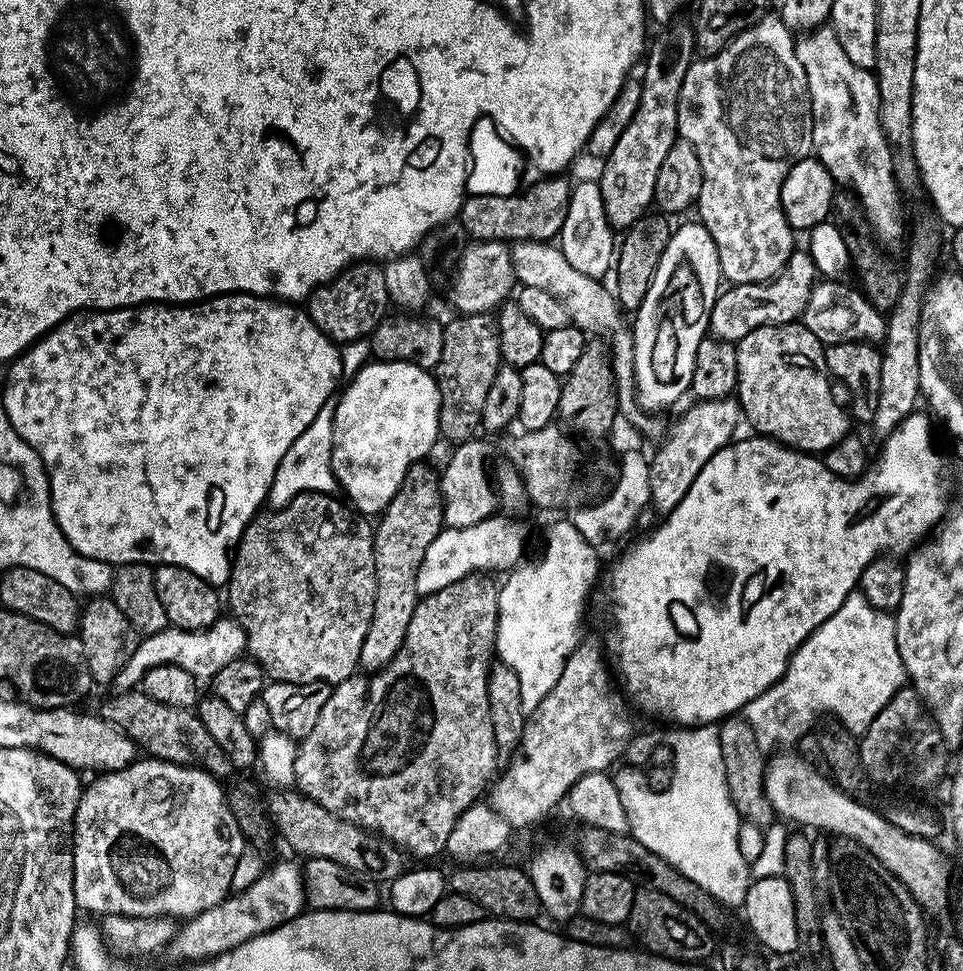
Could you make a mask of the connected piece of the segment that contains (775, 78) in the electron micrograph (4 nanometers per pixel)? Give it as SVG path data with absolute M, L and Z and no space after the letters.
M769 14L762 17L752 28L738 33L716 56L693 59L690 70L686 70L686 82L682 82L682 90L678 98L678 136L679 139L690 142L690 146L694 146L698 154L698 162L702 162L702 190L698 201L698 209L700 208L698 220L708 231L710 238L714 238L721 277L729 285L766 284L769 280L773 280L786 266L786 262L794 251L794 245L792 245L794 230L788 225L788 219L780 201L782 182L789 168L793 168L799 160L809 159L812 152L812 103L806 82L806 70L802 70L802 62L798 62L794 33L784 24L779 15Z

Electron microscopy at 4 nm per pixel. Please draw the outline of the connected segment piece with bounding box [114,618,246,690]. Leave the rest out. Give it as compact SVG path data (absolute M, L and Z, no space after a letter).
M221 618L215 620L208 628L193 632L169 626L158 634L150 634L141 639L134 654L130 654L123 670L117 674L114 684L117 689L127 689L129 687L127 672L137 672L137 677L143 678L147 672L154 670L154 666L167 664L182 666L182 670L196 677L197 681L208 682L218 674L218 670L222 670L222 666L226 666L226 662L241 659L245 652L244 631L239 622L234 619Z

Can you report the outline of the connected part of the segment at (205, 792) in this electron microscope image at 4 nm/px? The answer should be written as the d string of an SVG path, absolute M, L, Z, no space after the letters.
M142 758L117 772L104 772L92 785L83 789L80 808L76 811L76 823L72 834L72 857L74 858L74 898L77 909L97 912L97 917L133 916L134 918L158 918L170 916L187 918L202 914L212 906L218 906L231 893L231 879L238 860L246 851L246 841L238 822L228 804L226 788L217 777L202 768L186 764L171 764L165 760Z

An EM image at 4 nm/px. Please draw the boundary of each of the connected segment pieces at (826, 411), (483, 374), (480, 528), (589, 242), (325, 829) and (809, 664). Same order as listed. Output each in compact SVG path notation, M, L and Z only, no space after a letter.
M800 322L767 324L750 330L746 338L735 341L735 346L738 354L738 382L734 396L740 401L743 419L752 423L753 433L809 454L829 452L843 436L849 435L850 416L845 405L840 405L832 397L833 381L826 366L825 345L821 337L815 336Z
M469 312L453 315L452 321L444 324L442 338L442 358L436 363L434 375L440 391L440 434L453 445L462 444L477 435L481 427L482 406L486 403L486 394L494 383L494 374L498 374L501 366L500 343L498 342L498 326L495 319L487 312Z
M500 515L487 516L474 526L445 527L441 530L422 557L422 566L418 566L417 597L446 590L446 586L473 574L504 574L517 567L525 559L524 528L518 521L507 520Z
M595 179L584 180L572 189L572 197L566 210L566 222L562 222L562 230L558 237L558 247L566 254L566 262L574 266L581 274L600 280L611 273L618 251L618 240L614 235L612 223L606 218L606 210L602 206L602 190Z
M276 790L272 801L267 801L266 811L275 831L276 828L280 831L281 838L297 852L297 857L338 862L338 866L346 866L346 870L369 876L377 882L391 882L405 871L406 853L393 840L377 836L367 828L342 819L299 790Z
M857 590L801 642L783 678L747 704L742 716L768 750L775 744L792 744L802 739L816 716L826 716L850 732L863 734L905 684L904 666L895 641L895 619L876 609Z

